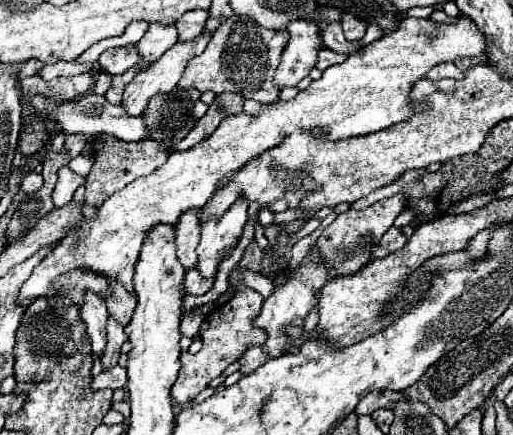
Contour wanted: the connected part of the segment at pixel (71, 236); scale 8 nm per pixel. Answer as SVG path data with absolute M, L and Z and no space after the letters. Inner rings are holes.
M460 16L458 24L450 24L450 26L448 24L438 24L438 22L432 22L432 20L404 18L394 34L378 38L376 42L368 44L364 50L350 54L348 60L344 60L342 64L336 64L336 66L324 70L322 78L314 80L306 90L300 90L296 94L296 98L286 100L286 102L278 100L274 104L262 104L260 110L252 116L246 114L246 112L238 112L238 114L228 116L226 120L220 122L220 126L216 128L216 132L210 138L206 138L204 142L192 146L190 150L172 152L168 156L166 164L160 166L156 172L152 172L150 176L144 176L144 178L136 178L124 190L112 194L112 198L108 198L98 208L96 218L86 218L82 222L82 226L68 232L68 236L64 236L60 240L60 244L52 250L52 254L48 254L48 258L44 258L44 262L40 262L34 268L32 276L24 282L24 286L20 290L20 300L40 298L40 296L52 294L52 282L60 274L66 274L74 268L88 268L88 270L96 270L96 272L102 272L102 274L110 274L112 278L120 278L124 288L132 296L136 296L134 284L132 284L132 276L134 276L132 266L138 260L138 252L140 252L140 246L142 246L146 234L158 224L174 226L186 210L204 206L204 202L208 202L208 198L214 194L216 184L228 172L240 170L248 160L252 160L252 158L260 156L262 152L266 152L268 148L280 144L294 130L310 130L312 134L322 136L326 140L342 140L342 138L350 138L350 136L372 134L372 132L384 130L392 124L407 120L414 114L414 109L409 106L408 94L416 80L424 78L428 74L428 70L432 66L440 64L440 62L454 60L456 56L482 56L484 50L486 50L484 36L478 32L476 24L466 16ZM74 242L78 244L76 248L72 248Z

